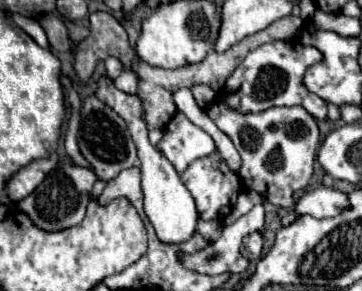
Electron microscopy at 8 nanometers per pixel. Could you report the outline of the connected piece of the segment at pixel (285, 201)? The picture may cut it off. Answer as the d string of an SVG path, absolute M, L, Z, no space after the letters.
M223 103L207 107L209 119L235 143L241 155L239 177L247 191L257 191L265 201L279 207L293 207L293 193L307 187L313 175L313 161L319 147L317 121L303 107L271 107L257 115L229 111Z

